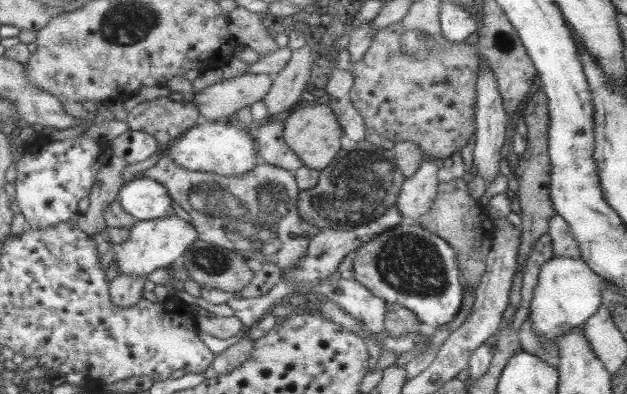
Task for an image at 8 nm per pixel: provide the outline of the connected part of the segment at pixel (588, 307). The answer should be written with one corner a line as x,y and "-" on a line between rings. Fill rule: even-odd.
555,256
540,269
538,284
529,304
529,321
541,338
557,342
557,338
575,326
581,326
601,305
599,281
602,280
581,257

